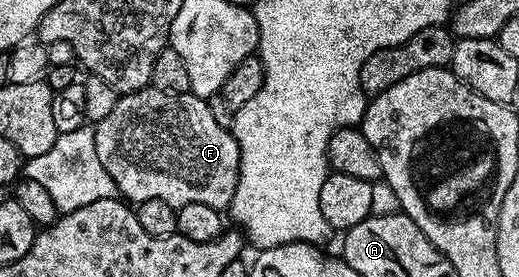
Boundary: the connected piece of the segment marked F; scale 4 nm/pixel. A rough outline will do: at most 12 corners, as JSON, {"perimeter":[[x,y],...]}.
{"perimeter":[[151,87],[95,122],[132,203],[227,210],[240,148],[205,98]]}

